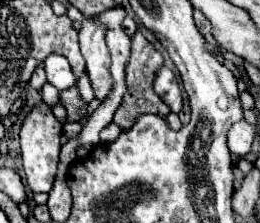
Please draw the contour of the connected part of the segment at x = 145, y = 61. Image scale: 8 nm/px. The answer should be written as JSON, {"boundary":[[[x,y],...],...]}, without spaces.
{"boundary":[[[136,32],[132,36],[132,56],[130,56],[128,68],[126,68],[126,94],[124,94],[122,104],[118,106],[118,110],[114,114],[114,122],[122,130],[130,130],[130,126],[136,122],[136,118],[140,114],[156,114],[156,116],[170,114],[170,108],[156,96],[156,92],[152,88],[154,78],[156,78],[160,66],[162,66],[162,54],[142,36],[142,32]]]}

